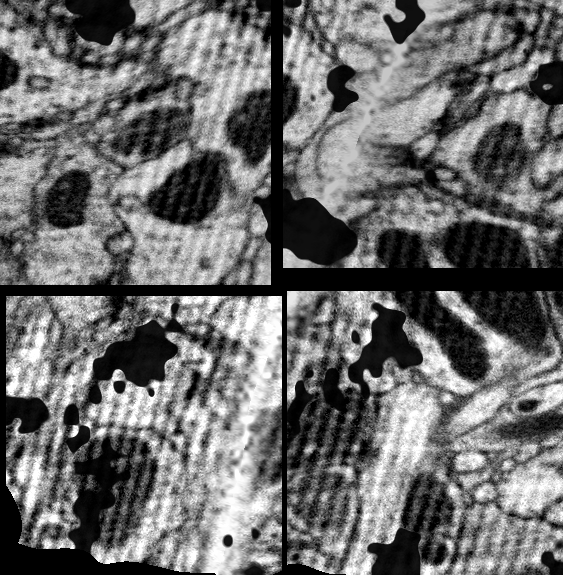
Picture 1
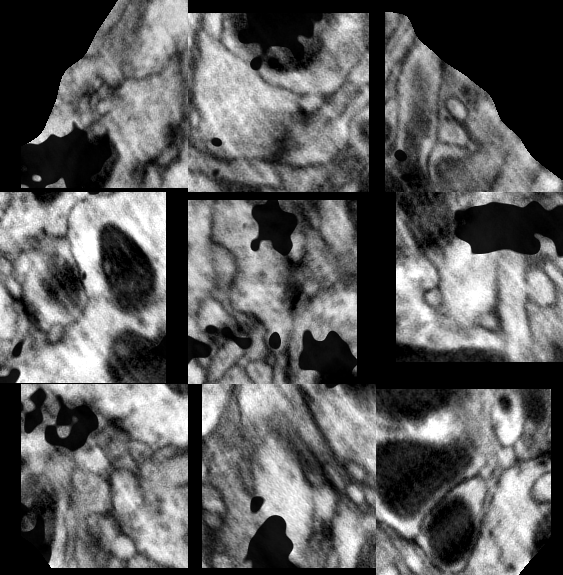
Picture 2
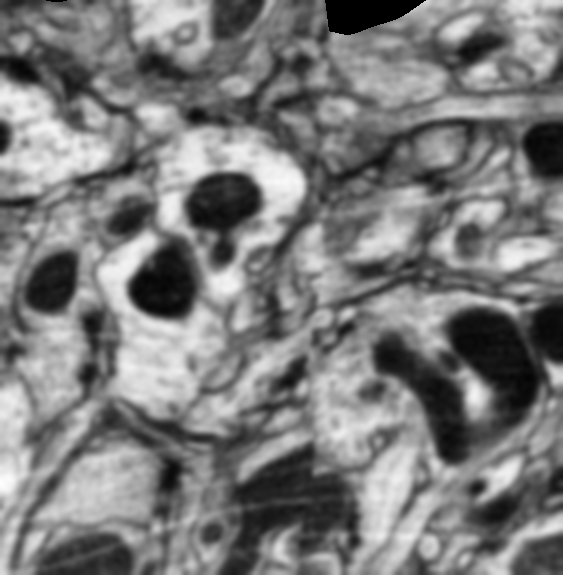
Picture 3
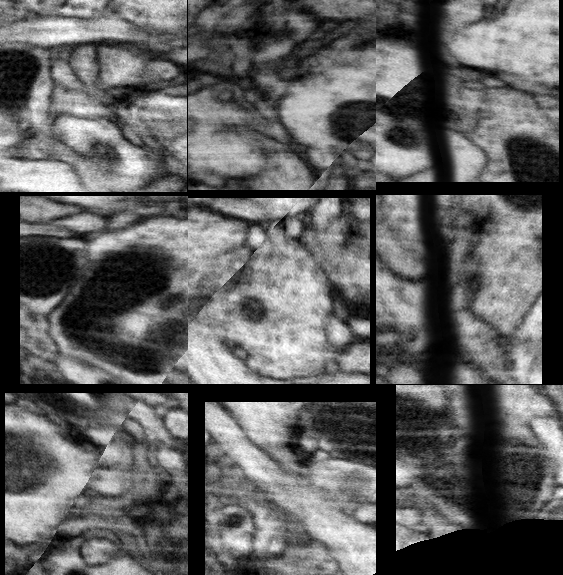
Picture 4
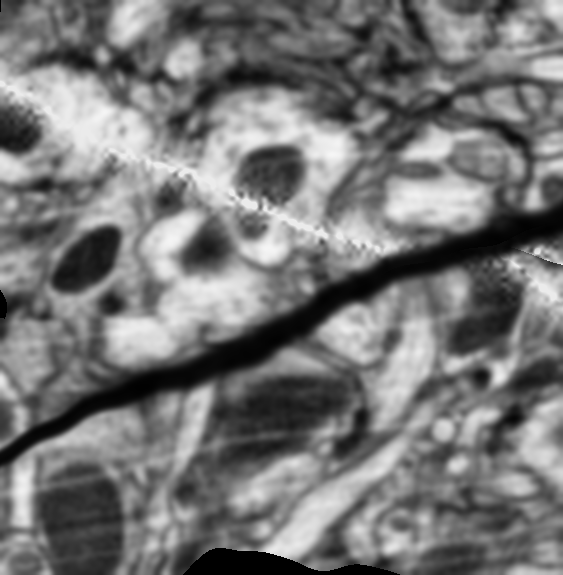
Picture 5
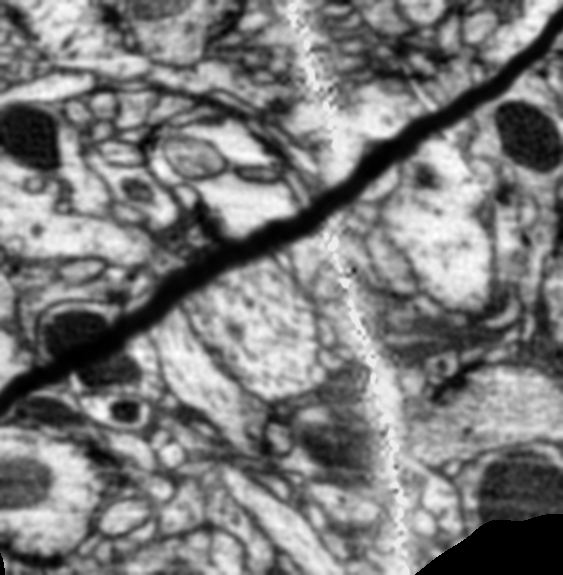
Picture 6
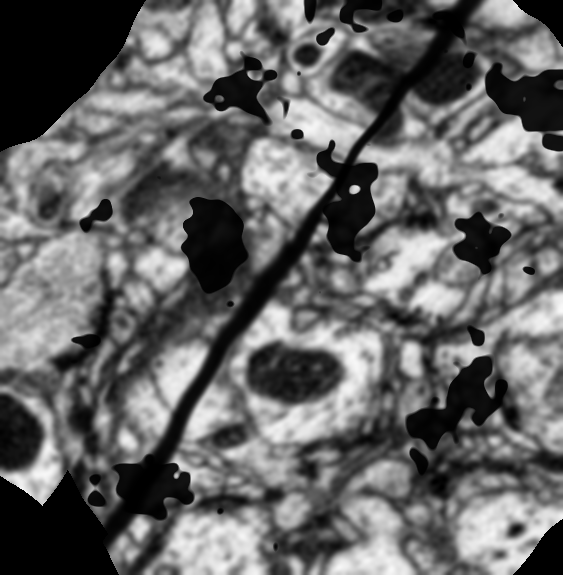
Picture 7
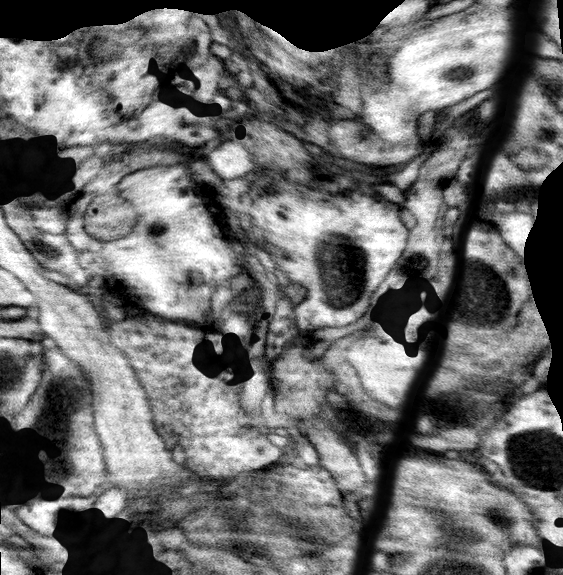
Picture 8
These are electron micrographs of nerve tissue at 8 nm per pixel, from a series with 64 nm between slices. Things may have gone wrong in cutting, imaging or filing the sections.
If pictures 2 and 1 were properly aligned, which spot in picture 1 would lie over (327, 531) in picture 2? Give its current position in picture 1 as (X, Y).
(447, 130)

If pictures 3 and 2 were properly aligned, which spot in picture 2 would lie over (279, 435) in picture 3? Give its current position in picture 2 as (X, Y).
(330, 244)

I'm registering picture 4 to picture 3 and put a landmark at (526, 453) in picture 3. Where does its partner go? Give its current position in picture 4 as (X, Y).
(55, 354)

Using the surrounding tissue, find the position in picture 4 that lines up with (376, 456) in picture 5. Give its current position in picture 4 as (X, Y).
(266, 461)

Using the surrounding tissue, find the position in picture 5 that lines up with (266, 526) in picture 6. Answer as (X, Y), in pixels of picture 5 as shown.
(344, 504)

